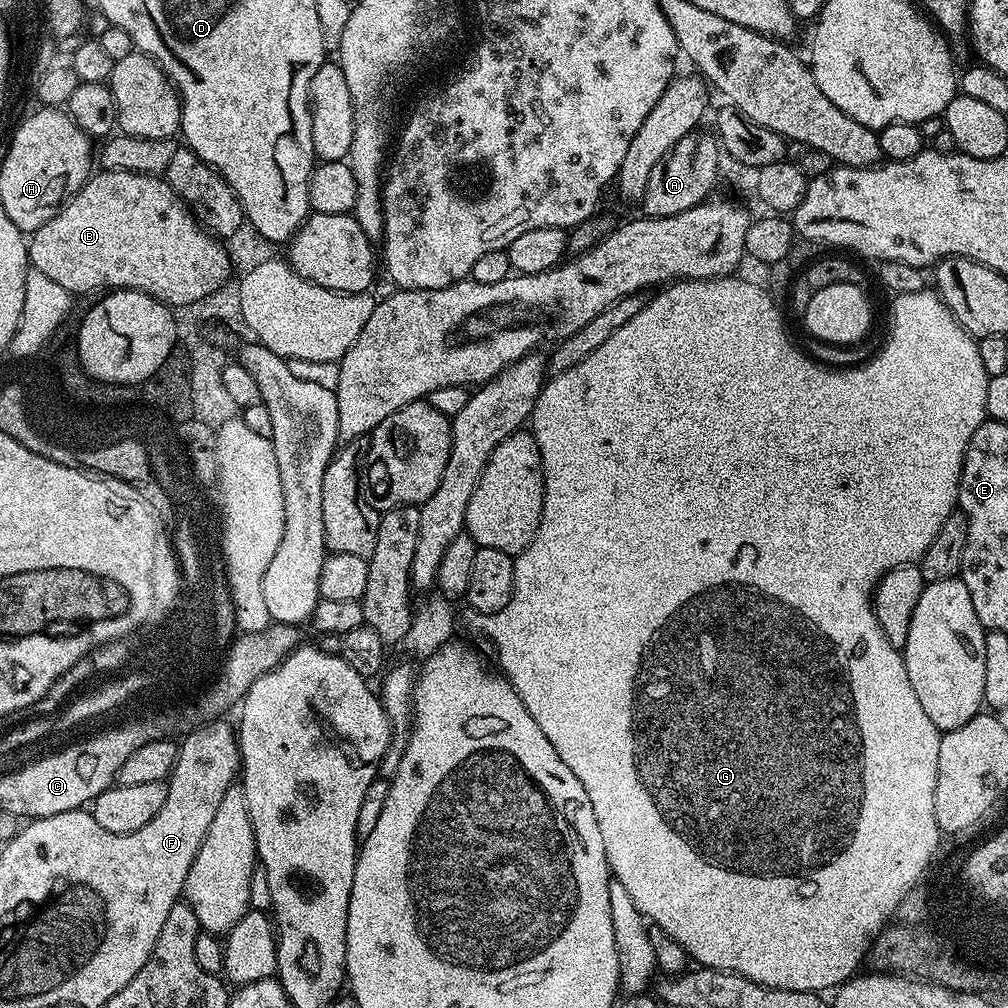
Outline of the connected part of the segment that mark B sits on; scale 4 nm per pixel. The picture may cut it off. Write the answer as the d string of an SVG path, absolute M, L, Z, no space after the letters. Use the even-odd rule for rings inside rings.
M100 170L95 174L89 175L87 182L76 191L75 196L71 197L54 214L54 218L50 218L50 222L46 222L39 230L31 233L28 240L28 259L35 271L46 274L46 278L50 278L50 282L58 282L58 286L62 286L67 292L79 294L79 292L97 291L96 293L99 293L101 290L129 288L130 290L138 290L139 292L150 294L154 299L160 300L169 306L177 306L176 304L199 305L201 300L206 299L208 295L214 294L223 284L228 283L234 272L234 267L225 245L217 237L213 236L207 228L198 223L196 217L192 215L192 209L170 187L167 179L159 176L138 174L137 172L110 172L107 170Z

